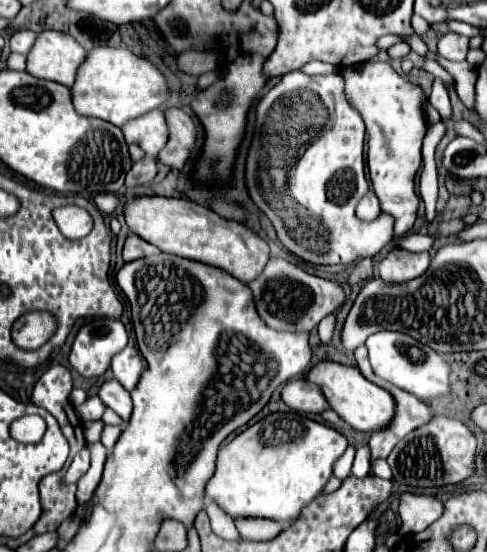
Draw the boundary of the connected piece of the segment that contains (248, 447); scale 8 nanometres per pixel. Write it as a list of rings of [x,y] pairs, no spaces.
[[[274,412],[240,432],[218,450],[216,472],[206,484],[206,498],[214,500],[232,518],[262,516],[294,520],[332,476],[334,462],[344,454],[348,440],[334,428],[296,412]]]

